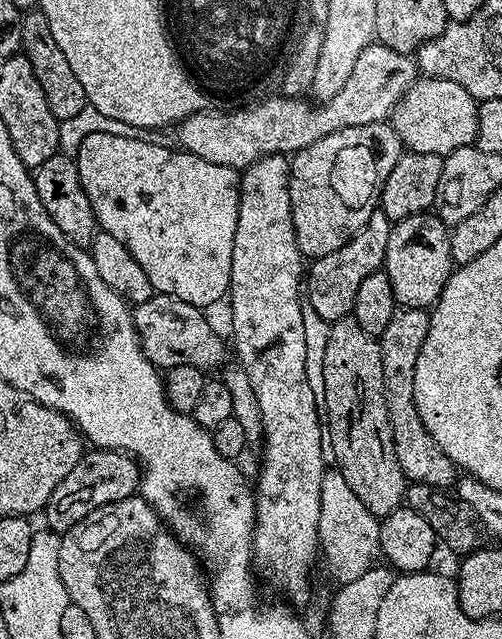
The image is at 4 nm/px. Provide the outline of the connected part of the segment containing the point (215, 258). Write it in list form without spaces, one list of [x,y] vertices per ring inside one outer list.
[[[90,133],[78,145],[78,153],[76,152],[76,160],[78,163],[78,174],[80,175],[80,183],[84,187],[84,191],[88,195],[88,199],[92,203],[92,211],[94,212],[94,220],[100,226],[101,232],[108,235],[116,235],[116,239],[120,239],[128,247],[128,251],[132,251],[132,255],[136,259],[136,263],[140,263],[140,267],[144,267],[144,275],[148,275],[148,283],[152,283],[155,293],[163,293],[164,295],[172,295],[176,299],[184,299],[184,303],[192,303],[197,309],[205,310],[206,305],[214,305],[218,300],[225,298],[230,292],[230,276],[232,275],[232,243],[236,235],[236,215],[238,214],[238,179],[239,174],[228,167],[220,167],[220,163],[208,163],[208,159],[200,159],[196,155],[179,151],[177,148],[165,149],[162,145],[153,145],[150,141],[141,141],[141,136],[130,135],[134,137],[125,137],[122,133]]]

